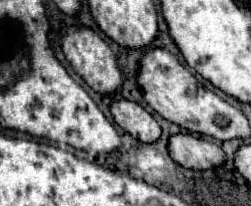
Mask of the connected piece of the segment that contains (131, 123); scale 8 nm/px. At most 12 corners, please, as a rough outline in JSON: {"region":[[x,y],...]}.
{"region":[[115,99],[109,111],[131,137],[159,139],[159,123],[135,101]]}

